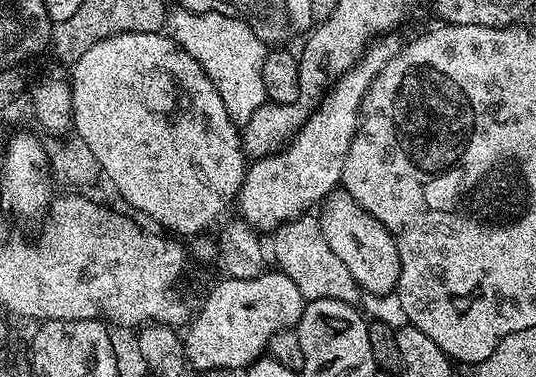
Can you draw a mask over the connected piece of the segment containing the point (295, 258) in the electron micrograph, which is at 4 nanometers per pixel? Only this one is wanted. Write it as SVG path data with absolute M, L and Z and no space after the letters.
M307 213L300 215L296 219L289 219L287 223L282 224L277 231L273 232L274 239L274 255L272 251L272 259L276 262L277 270L283 271L288 277L292 277L292 281L296 281L296 287L300 289L303 300L311 299L331 299L332 301L344 301L345 303L357 304L359 302L360 288L357 281L352 277L352 273L348 273L348 265L344 265L344 261L340 261L340 257L336 257L336 253L332 253L332 245L328 245L328 241L322 232L322 224L317 218L313 219L313 214Z

